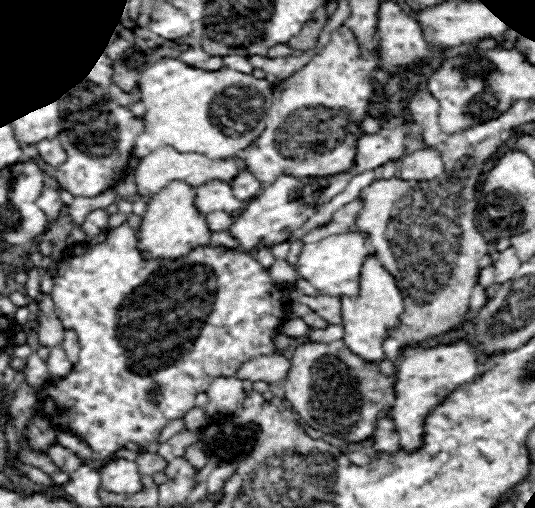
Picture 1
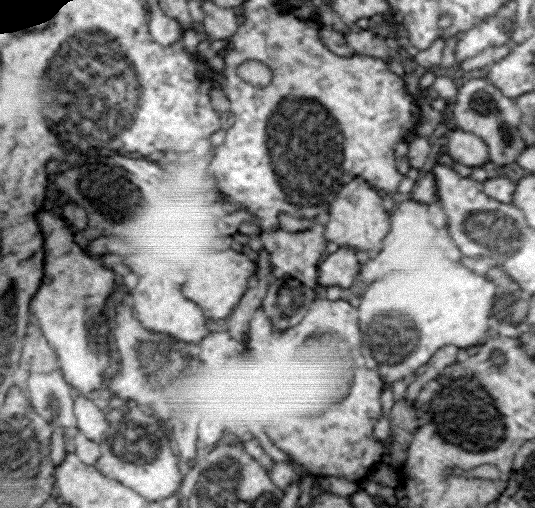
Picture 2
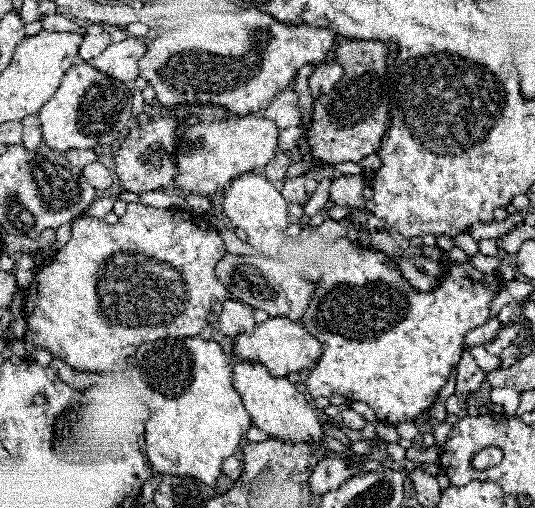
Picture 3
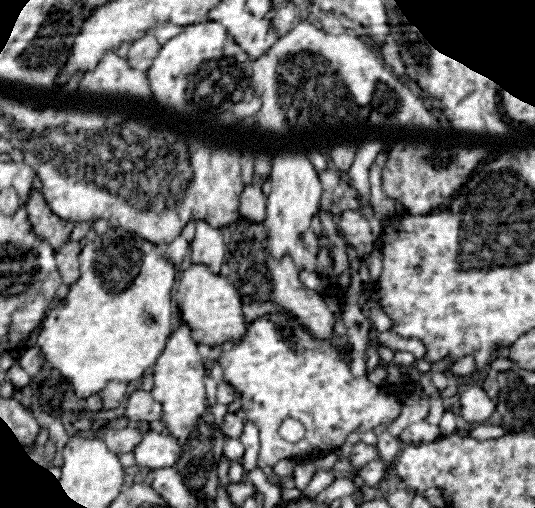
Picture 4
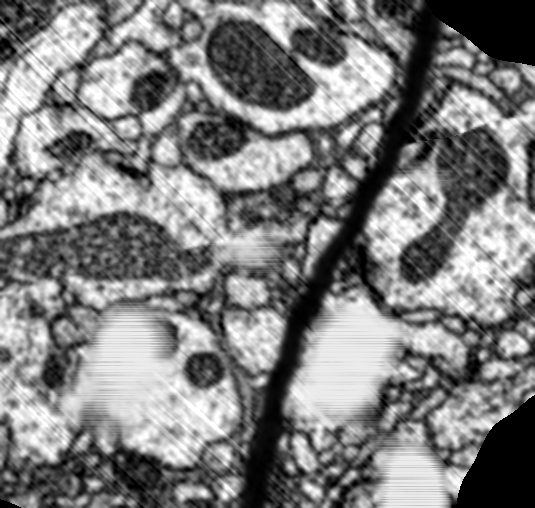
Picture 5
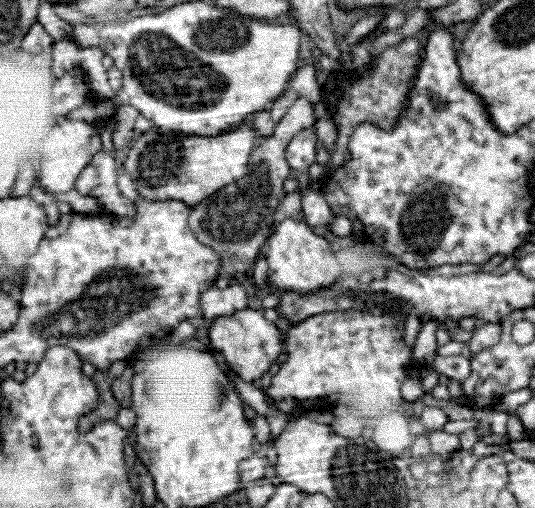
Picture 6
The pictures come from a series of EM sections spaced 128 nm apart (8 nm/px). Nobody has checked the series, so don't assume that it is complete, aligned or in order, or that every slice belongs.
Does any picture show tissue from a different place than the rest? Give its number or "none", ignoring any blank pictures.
none

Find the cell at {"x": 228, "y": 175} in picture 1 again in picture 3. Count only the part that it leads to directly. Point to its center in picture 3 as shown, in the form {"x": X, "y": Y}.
{"x": 276, "y": 406}

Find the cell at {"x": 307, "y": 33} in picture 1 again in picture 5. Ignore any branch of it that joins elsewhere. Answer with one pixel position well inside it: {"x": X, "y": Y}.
{"x": 81, "y": 324}

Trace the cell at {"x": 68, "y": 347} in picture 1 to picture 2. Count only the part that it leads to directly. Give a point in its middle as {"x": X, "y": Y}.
{"x": 333, "y": 38}

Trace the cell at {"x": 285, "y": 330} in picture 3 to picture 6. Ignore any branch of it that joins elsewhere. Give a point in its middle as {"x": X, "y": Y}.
{"x": 249, "y": 345}

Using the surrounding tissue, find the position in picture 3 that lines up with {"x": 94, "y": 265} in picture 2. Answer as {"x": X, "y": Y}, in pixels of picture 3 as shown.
{"x": 282, "y": 81}

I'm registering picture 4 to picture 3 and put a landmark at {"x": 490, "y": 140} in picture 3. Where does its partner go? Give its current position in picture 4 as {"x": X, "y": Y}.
{"x": 515, "y": 281}

